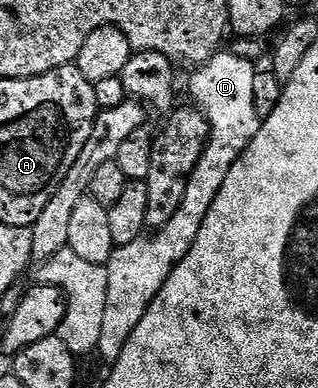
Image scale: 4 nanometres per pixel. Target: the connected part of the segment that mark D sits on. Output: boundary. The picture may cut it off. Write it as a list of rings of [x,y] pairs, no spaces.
[[[218,51],[207,64],[193,69],[190,96],[195,101],[191,101],[205,114],[210,127],[210,138],[192,174],[186,180],[180,210],[172,214],[172,222],[153,234],[128,242],[128,246],[115,247],[112,258],[105,264],[108,274],[108,306],[104,306],[104,326],[100,330],[97,355],[103,356],[107,365],[113,366],[120,358],[128,338],[132,338],[132,330],[140,326],[140,318],[144,318],[148,306],[156,298],[156,294],[160,294],[175,266],[186,257],[188,250],[192,250],[196,234],[200,234],[200,226],[204,226],[204,218],[208,218],[208,210],[212,210],[212,202],[216,202],[216,194],[220,194],[220,186],[224,186],[224,178],[228,178],[228,170],[236,166],[262,125],[262,120],[256,114],[256,106],[252,106],[256,65],[234,52],[226,51]]]

